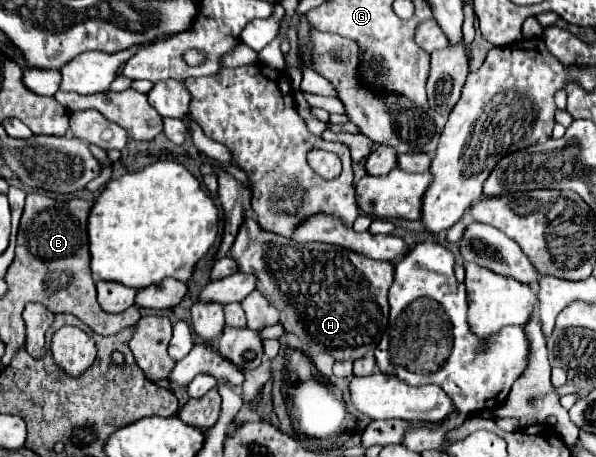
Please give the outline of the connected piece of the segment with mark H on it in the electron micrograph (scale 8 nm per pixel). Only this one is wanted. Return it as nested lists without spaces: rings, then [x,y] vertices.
[[[249,217],[245,219],[245,223],[237,233],[237,239],[231,247],[231,257],[239,261],[239,271],[253,273],[257,277],[257,289],[279,309],[281,323],[287,329],[287,333],[297,335],[309,347],[309,355],[325,351],[335,361],[361,359],[377,347],[379,337],[387,329],[389,321],[387,293],[395,273],[395,267],[389,261],[375,261],[363,257],[361,253],[343,249],[339,245],[297,243],[289,237],[281,237],[277,233],[261,229],[257,219]]]

